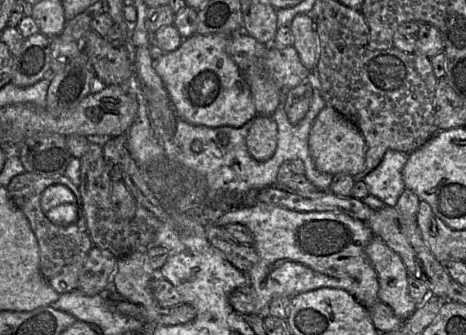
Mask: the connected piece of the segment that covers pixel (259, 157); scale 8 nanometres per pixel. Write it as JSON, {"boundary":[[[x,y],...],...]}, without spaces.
{"boundary":[[[256,115],[250,127],[246,145],[250,155],[257,161],[267,161],[277,148],[278,129],[272,116]]]}

